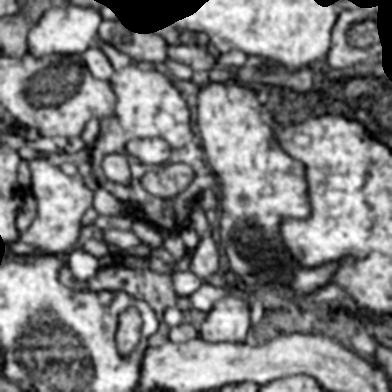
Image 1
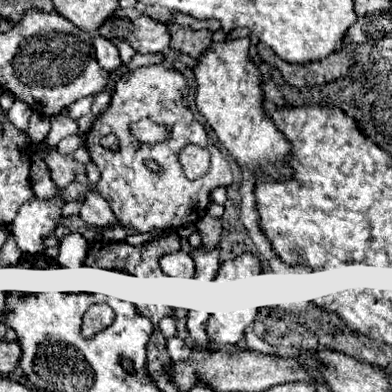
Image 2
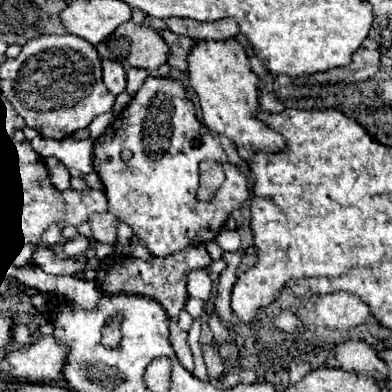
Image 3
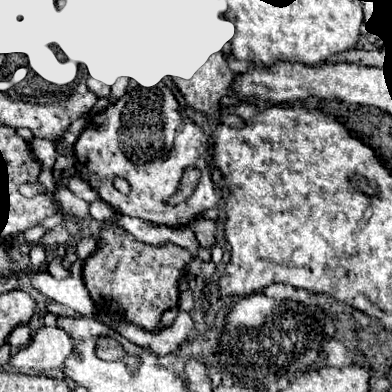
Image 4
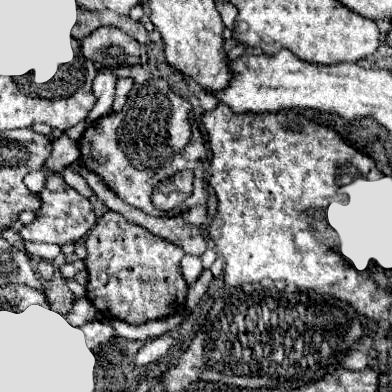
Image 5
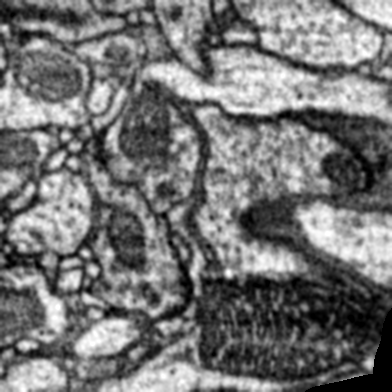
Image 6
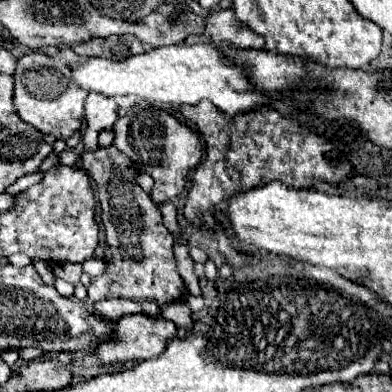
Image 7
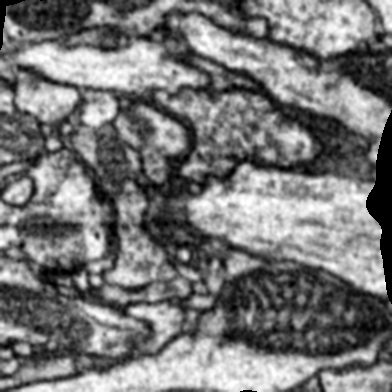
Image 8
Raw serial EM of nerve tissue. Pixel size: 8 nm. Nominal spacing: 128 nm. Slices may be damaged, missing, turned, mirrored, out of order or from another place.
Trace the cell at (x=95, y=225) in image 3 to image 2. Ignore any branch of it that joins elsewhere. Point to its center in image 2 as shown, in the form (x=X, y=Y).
(x=96, y=211)

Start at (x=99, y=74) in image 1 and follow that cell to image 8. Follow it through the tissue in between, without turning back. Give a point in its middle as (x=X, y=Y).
(x=99, y=108)

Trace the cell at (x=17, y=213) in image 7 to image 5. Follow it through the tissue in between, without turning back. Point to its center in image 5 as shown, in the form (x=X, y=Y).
(x=66, y=217)

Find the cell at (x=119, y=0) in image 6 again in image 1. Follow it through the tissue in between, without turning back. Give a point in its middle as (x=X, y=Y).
(x=71, y=29)

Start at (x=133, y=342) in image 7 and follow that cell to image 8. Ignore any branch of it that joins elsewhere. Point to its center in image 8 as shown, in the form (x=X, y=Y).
(x=167, y=321)

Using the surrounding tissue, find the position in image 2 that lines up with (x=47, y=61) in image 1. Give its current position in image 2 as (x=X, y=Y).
(x=55, y=37)

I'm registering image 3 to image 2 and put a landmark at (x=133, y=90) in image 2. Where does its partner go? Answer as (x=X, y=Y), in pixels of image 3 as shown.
(x=142, y=102)

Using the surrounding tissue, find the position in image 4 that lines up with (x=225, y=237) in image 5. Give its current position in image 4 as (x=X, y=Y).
(x=225, y=235)

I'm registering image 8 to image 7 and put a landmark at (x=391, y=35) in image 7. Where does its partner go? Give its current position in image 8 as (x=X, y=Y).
(x=382, y=21)

